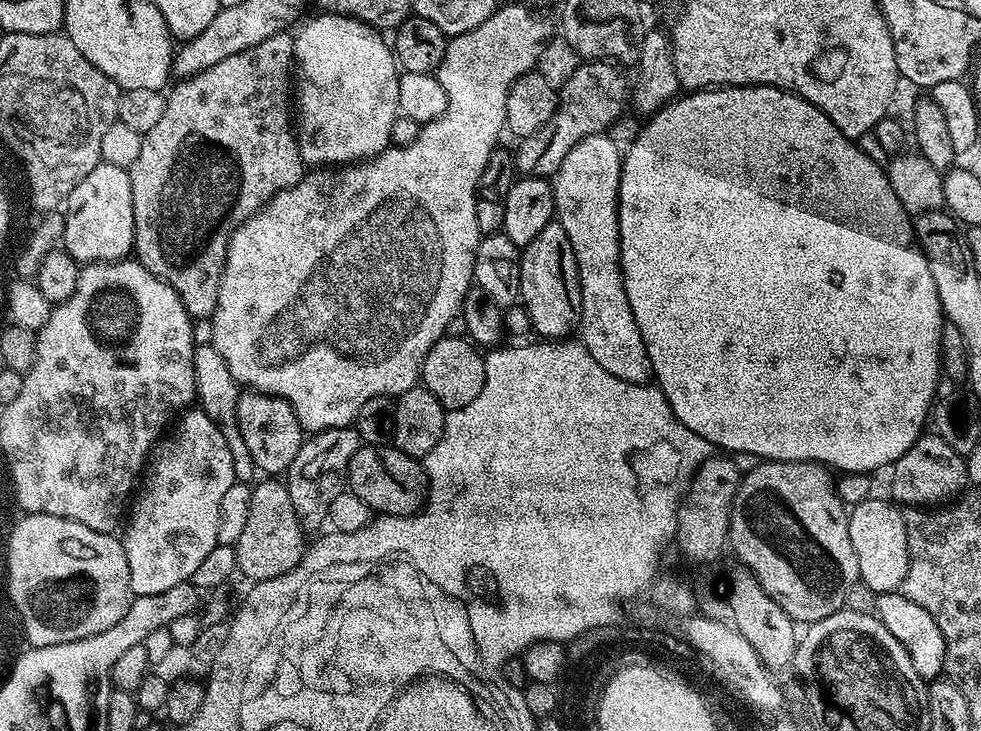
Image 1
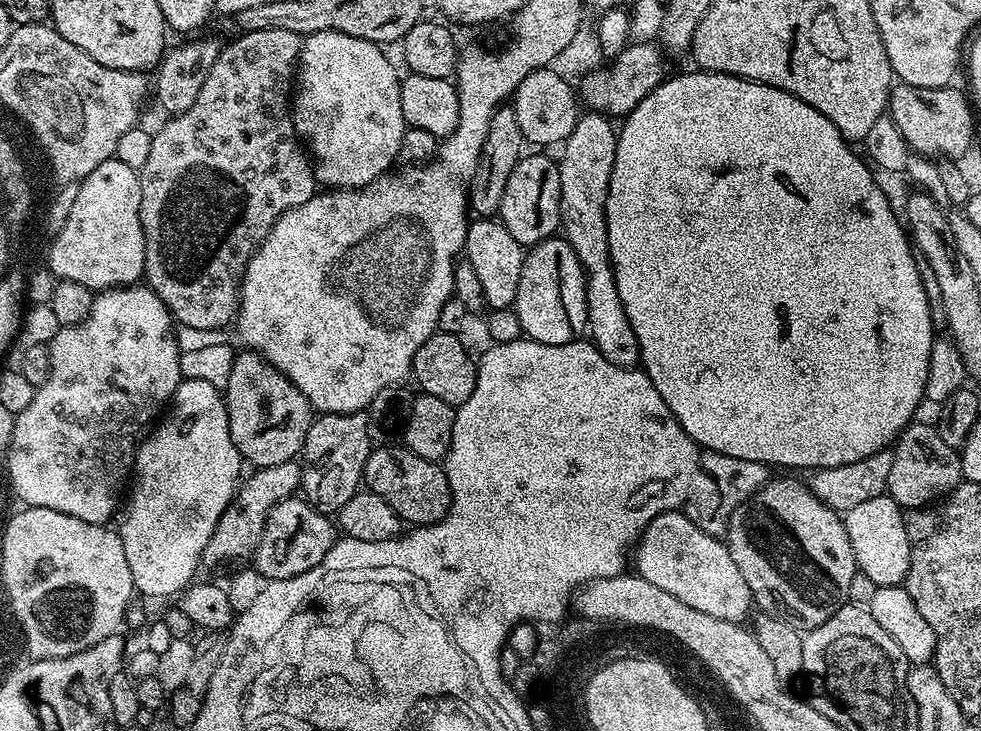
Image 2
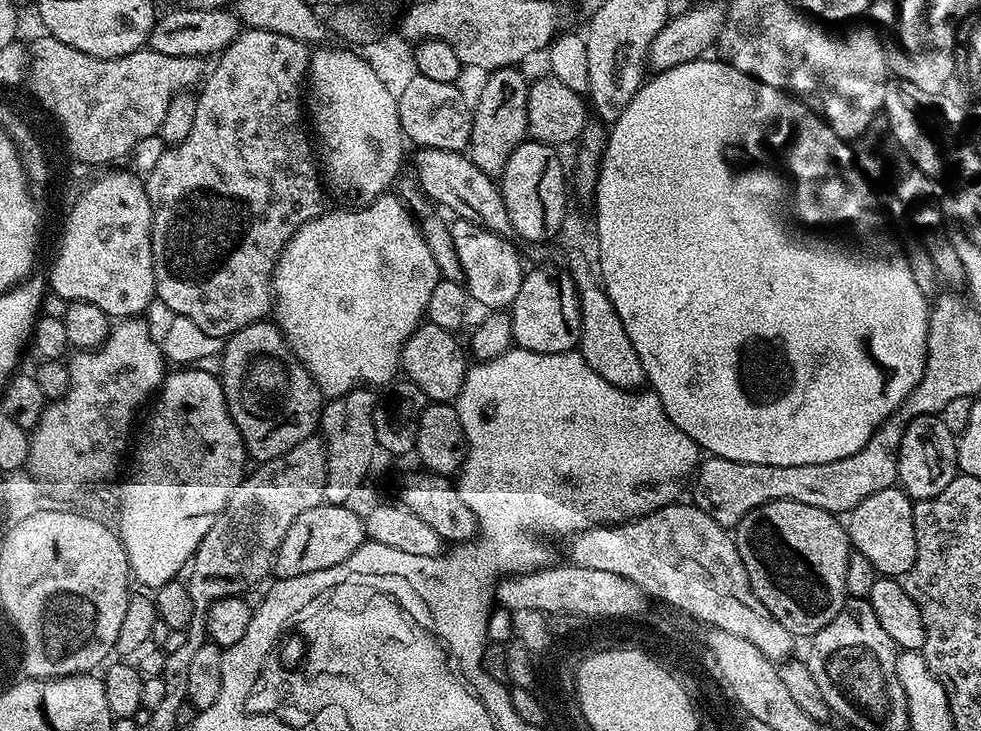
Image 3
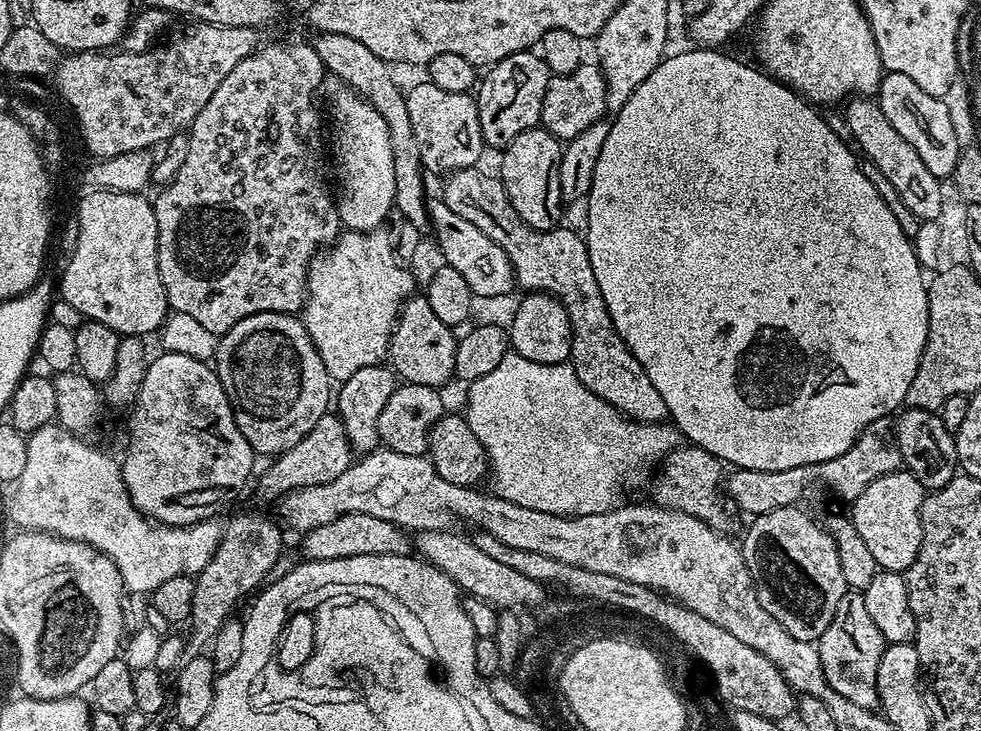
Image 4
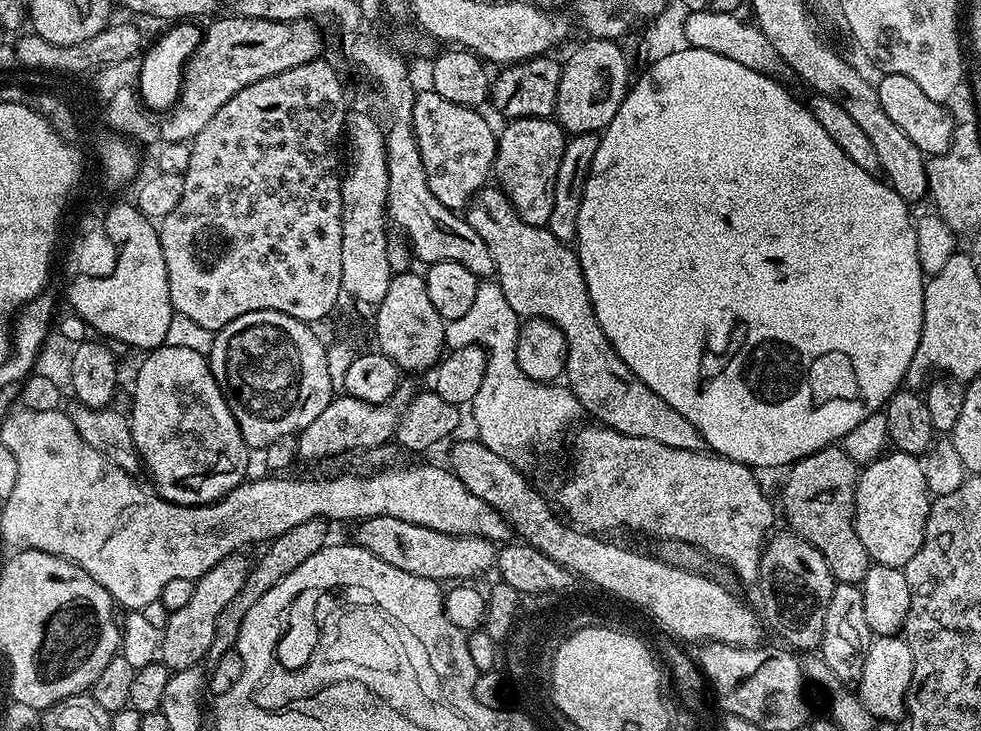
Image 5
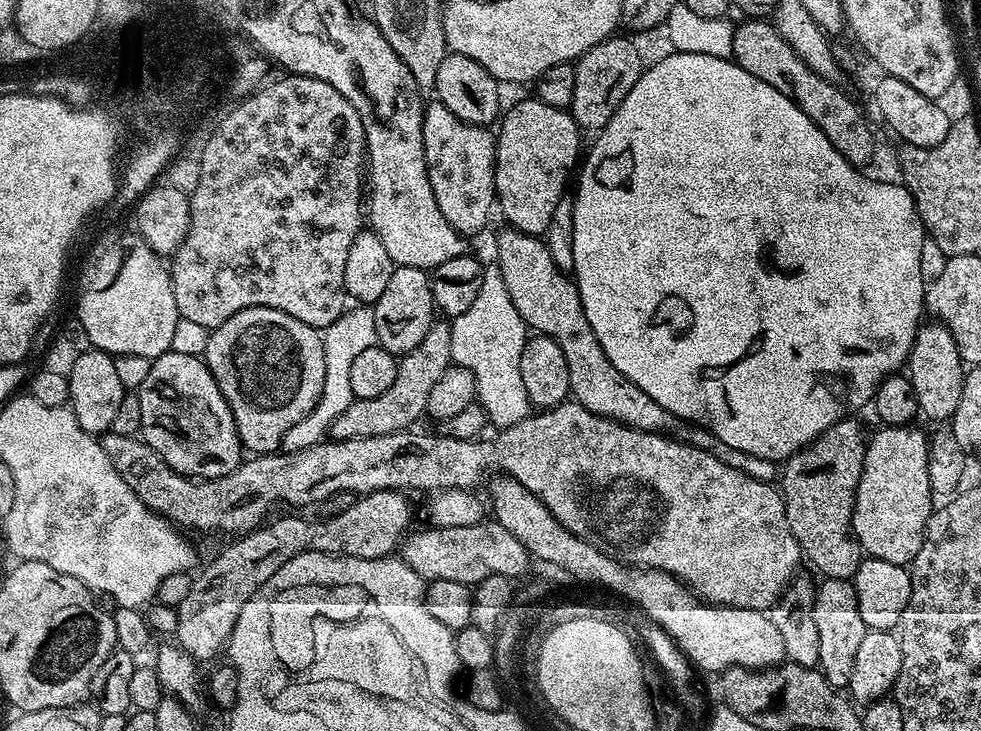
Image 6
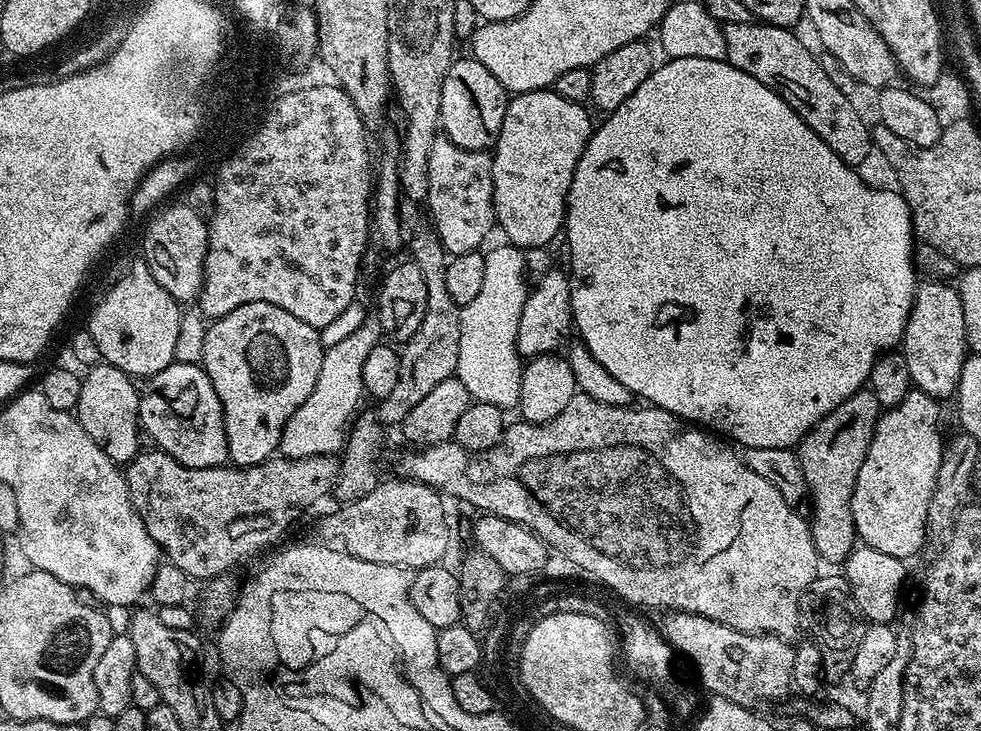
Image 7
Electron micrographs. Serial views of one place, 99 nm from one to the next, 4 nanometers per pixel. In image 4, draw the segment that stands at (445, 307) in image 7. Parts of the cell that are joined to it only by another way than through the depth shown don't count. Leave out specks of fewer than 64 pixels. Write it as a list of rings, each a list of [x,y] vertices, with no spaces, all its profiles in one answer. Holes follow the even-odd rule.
[[[329,414],[318,418],[314,430],[310,430],[310,434],[306,434],[298,446],[290,446],[290,450],[280,453],[269,463],[272,465],[265,470],[260,484],[273,498],[279,498],[299,488],[334,482],[334,478],[338,478],[338,474],[342,474],[353,463],[354,453],[344,429],[344,421],[339,415]]]

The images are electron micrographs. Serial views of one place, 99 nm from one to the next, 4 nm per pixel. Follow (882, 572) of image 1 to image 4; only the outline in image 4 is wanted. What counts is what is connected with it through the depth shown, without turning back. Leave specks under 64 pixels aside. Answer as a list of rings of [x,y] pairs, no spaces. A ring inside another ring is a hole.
[[[907,470],[891,472],[870,482],[858,498],[851,501],[850,519],[858,530],[858,538],[866,541],[870,554],[874,554],[877,569],[885,572],[907,573],[908,568],[918,558],[922,546],[922,502],[926,489]]]

